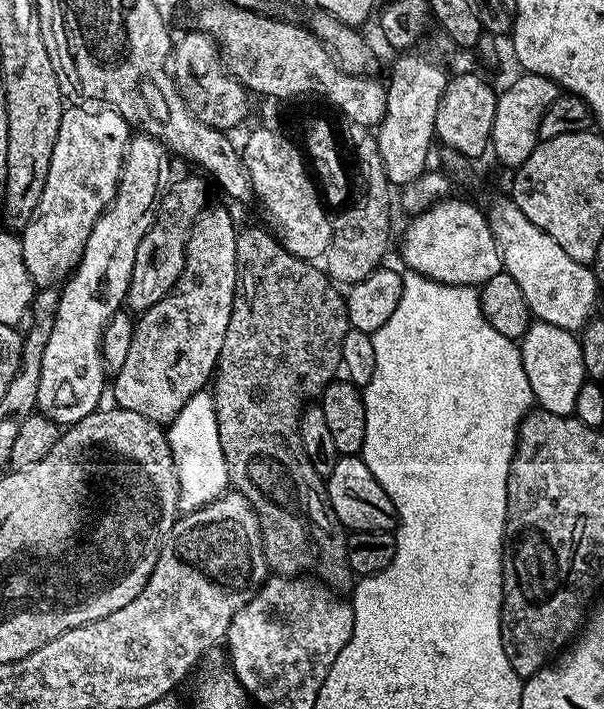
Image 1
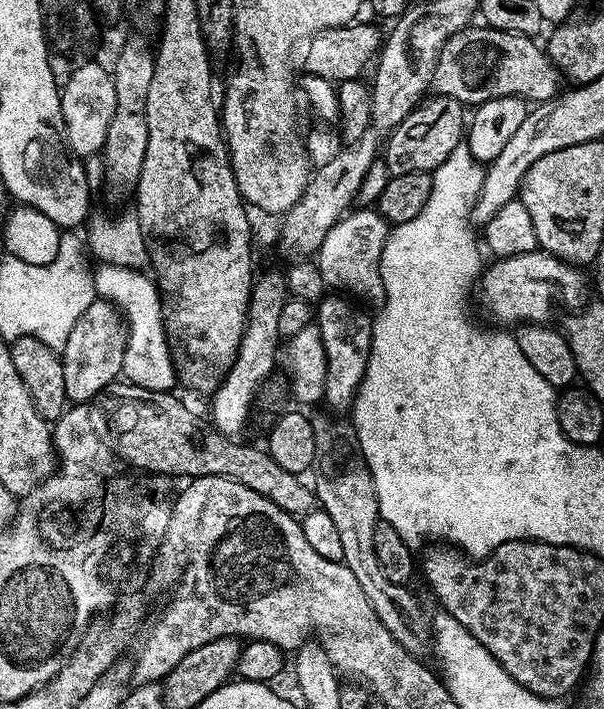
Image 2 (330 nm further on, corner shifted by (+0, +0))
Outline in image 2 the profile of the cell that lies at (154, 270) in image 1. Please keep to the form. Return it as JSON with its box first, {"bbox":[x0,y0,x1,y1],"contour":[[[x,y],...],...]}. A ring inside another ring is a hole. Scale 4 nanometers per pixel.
{"bbox":[60,299,128,406],"contour":[[[96,299],[74,322],[70,338],[60,352],[62,378],[66,378],[66,394],[76,406],[87,405],[96,395],[103,393],[124,371],[124,347],[128,341],[124,317],[120,309],[108,300]]]}

